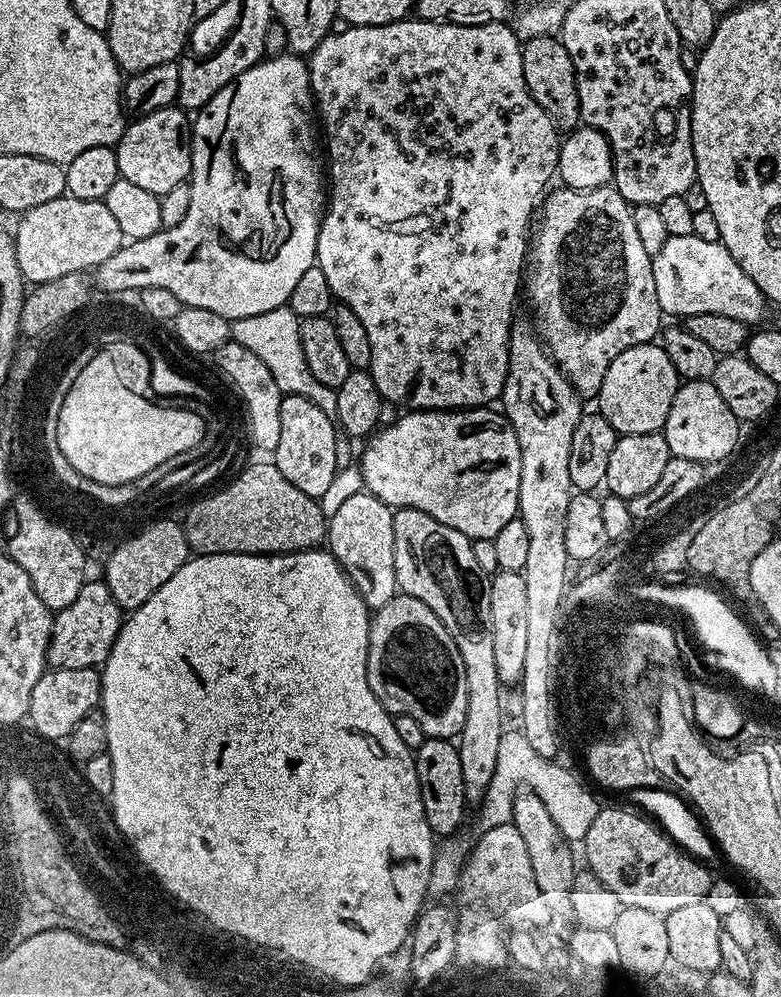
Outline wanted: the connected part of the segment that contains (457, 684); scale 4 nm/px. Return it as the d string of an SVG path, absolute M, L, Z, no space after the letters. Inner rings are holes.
M398 594L386 606L375 609L368 625L368 681L382 707L392 714L410 714L422 726L425 737L459 737L462 722L466 722L466 670L454 638L426 602Z

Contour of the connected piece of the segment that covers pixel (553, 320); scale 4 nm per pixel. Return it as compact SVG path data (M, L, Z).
M560 186L557 192L551 192L543 197L544 217L540 220L536 241L533 239L530 244L532 277L526 280L526 296L528 292L532 299L534 327L548 355L560 367L577 396L595 397L602 378L606 378L606 370L610 370L610 362L614 362L622 350L653 343L661 331L662 313L654 286L652 257L646 254L638 239L632 208L614 186L585 189Z

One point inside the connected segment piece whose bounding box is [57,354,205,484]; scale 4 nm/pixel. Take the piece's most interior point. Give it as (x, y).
(110, 435)

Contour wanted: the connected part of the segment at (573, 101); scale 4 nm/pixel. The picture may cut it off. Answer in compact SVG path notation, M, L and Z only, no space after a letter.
M539 36L523 41L522 74L534 102L546 112L560 134L568 134L581 127L578 106L578 86L574 74L574 62L566 54L566 46L556 36Z

